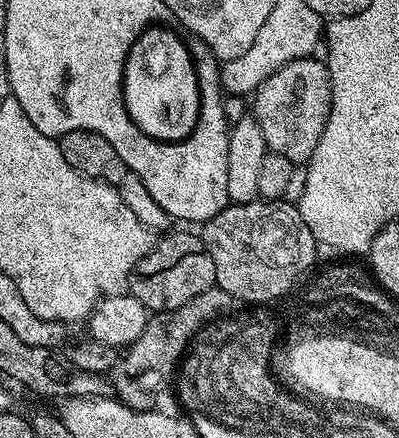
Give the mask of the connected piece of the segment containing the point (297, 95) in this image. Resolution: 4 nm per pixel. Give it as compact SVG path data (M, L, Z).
M315 59L291 60L253 93L253 115L261 126L261 134L265 134L268 149L296 162L311 159L321 134L325 134L325 122L329 122L331 79L326 63Z

